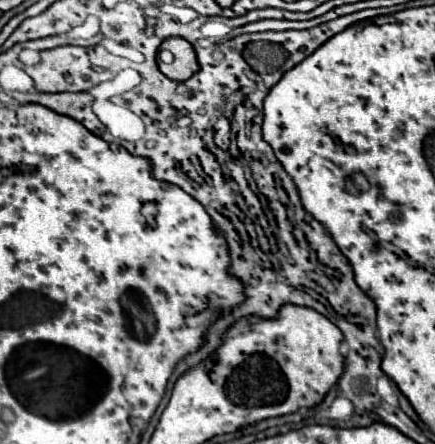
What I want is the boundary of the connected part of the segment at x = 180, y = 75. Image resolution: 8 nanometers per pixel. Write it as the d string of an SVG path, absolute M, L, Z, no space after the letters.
M166 38L160 48L166 48L166 50L170 50L174 54L172 64L164 64L162 60L158 60L160 72L164 76L168 76L170 80L184 82L186 78L190 78L190 74L198 72L198 62L194 58L194 48L184 38Z

